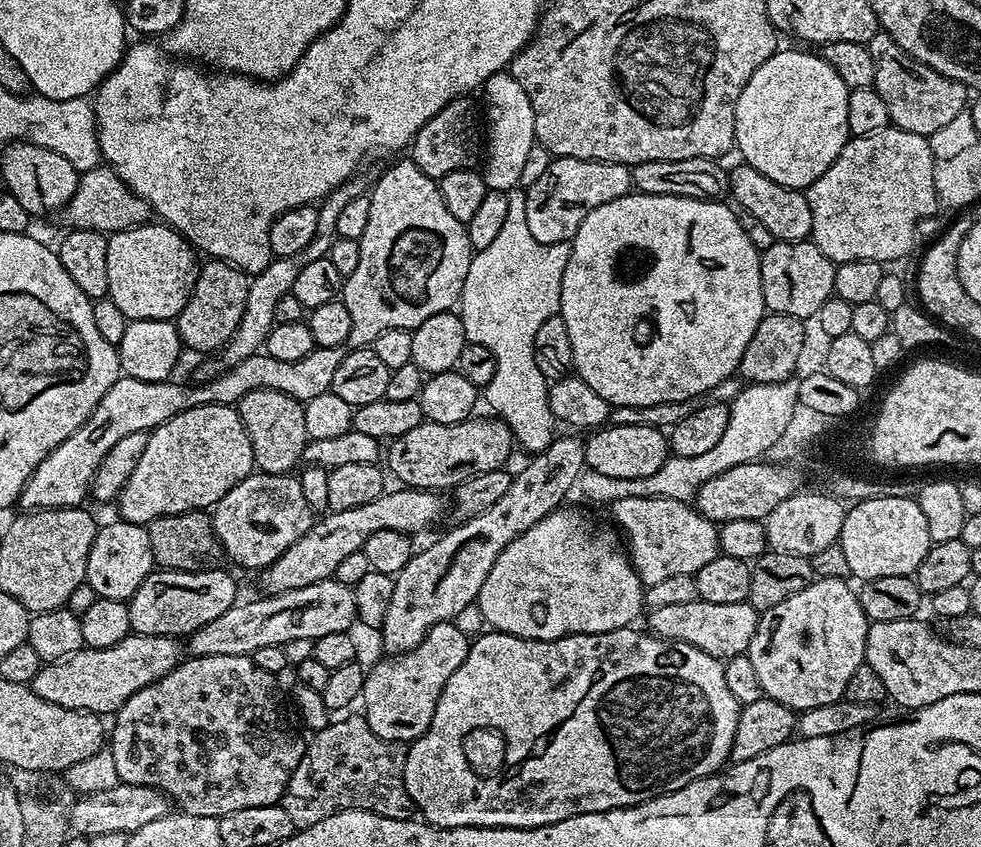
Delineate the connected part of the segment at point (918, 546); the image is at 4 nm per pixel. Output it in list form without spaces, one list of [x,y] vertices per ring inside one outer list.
[[[888,496],[855,501],[845,511],[838,543],[842,554],[846,554],[846,563],[850,565],[852,576],[860,582],[887,576],[912,576],[933,545],[930,529],[926,526],[926,517],[916,499]]]

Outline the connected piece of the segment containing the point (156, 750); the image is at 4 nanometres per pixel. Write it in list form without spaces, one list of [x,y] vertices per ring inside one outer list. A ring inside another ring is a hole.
[[[194,656],[181,659],[162,678],[158,678],[150,686],[138,690],[114,713],[116,725],[110,728],[110,747],[114,754],[114,770],[116,779],[122,784],[157,788],[167,796],[168,800],[181,812],[202,814],[203,816],[221,817],[234,810],[246,810],[246,806],[270,806],[280,804],[284,792],[288,788],[290,778],[302,758],[305,745],[292,732],[284,729],[284,712],[280,709],[280,700],[276,697],[276,680],[273,673],[262,670],[253,662],[251,656]]]

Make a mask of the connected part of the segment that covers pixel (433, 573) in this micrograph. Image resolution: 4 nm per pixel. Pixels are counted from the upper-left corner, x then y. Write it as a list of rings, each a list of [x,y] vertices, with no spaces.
[[[562,436],[555,437],[546,451],[531,457],[524,470],[513,475],[509,489],[498,502],[483,514],[459,523],[424,550],[413,553],[410,562],[396,574],[394,595],[380,627],[387,653],[408,652],[434,625],[454,620],[466,606],[475,603],[498,554],[518,534],[561,507],[586,468],[585,441]]]

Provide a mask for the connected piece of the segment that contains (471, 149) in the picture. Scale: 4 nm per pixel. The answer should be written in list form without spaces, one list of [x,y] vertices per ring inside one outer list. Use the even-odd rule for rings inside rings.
[[[472,98],[451,100],[445,108],[438,110],[438,114],[431,116],[426,126],[422,126],[416,133],[410,145],[410,158],[416,168],[437,182],[454,170],[475,169],[482,160],[480,122],[482,126],[481,113],[480,116],[476,113],[476,104]]]

